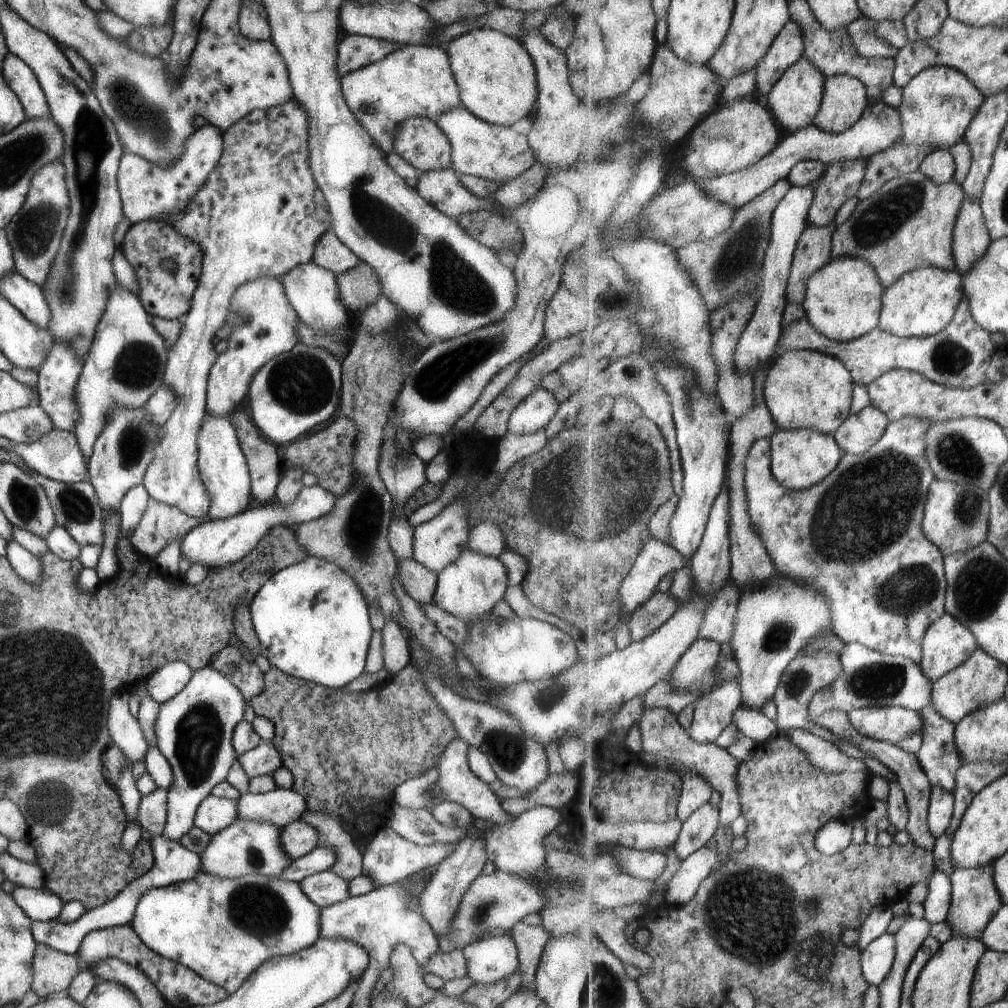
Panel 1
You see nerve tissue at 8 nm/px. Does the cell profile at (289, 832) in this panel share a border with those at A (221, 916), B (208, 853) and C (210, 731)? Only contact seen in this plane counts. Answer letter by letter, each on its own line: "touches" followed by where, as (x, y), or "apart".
A: apart
B: touches (282, 848)
C: apart

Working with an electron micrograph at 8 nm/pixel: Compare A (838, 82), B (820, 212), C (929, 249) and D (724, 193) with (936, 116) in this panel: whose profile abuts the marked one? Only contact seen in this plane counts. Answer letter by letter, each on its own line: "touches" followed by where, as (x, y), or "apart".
A: apart
B: touches (863, 177)
C: touches (888, 181)
D: touches (895, 141)

